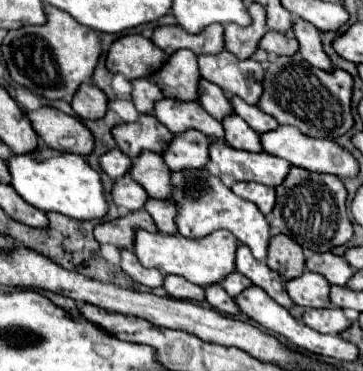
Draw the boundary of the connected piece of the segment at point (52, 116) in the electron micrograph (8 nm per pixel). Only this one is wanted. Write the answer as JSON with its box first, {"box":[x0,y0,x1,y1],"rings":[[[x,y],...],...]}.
{"box":[27,106,93,156],"rings":[[[43,106],[35,112],[27,112],[27,116],[45,146],[77,156],[89,156],[93,152],[93,132],[83,126],[79,118],[63,114],[49,106]]]}

